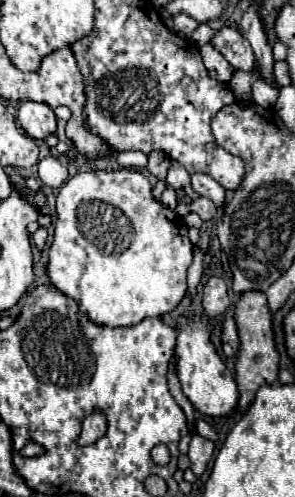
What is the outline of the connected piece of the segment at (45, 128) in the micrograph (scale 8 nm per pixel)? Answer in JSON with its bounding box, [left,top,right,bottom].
[16,101,56,139]

